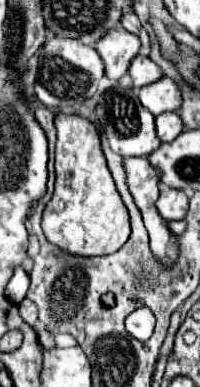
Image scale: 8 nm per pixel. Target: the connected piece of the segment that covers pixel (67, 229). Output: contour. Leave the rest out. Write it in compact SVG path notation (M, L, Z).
M79 114L55 116L55 190L41 218L49 242L77 256L105 256L117 252L129 238L129 212L113 182L101 150L101 136L93 122Z

